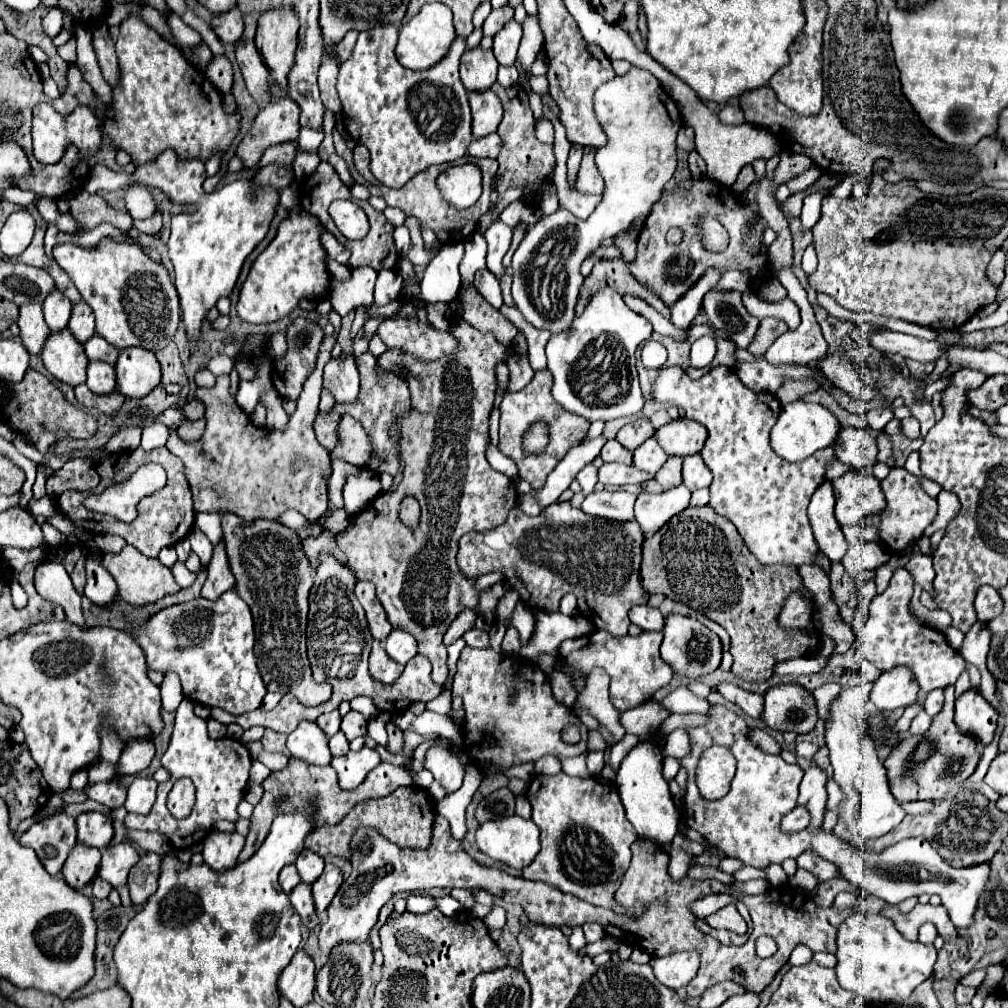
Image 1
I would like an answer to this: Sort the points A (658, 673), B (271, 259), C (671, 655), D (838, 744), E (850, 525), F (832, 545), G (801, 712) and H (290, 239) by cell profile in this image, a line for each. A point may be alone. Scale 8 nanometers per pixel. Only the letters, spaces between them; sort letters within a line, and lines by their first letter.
A
B H
C
D
E
F
G

